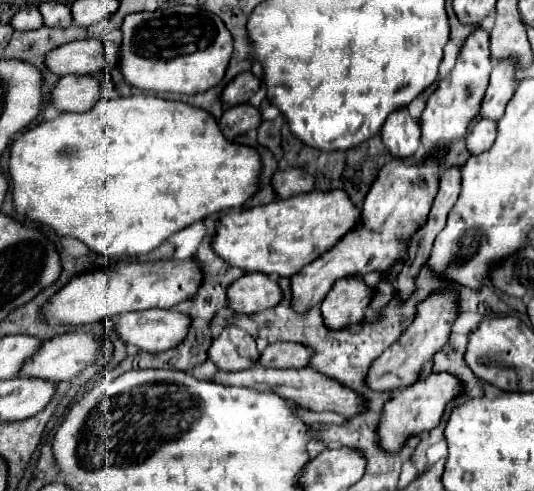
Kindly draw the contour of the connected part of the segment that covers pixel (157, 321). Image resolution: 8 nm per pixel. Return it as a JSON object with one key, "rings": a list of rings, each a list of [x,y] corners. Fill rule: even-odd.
{"rings":[[[154,308],[120,316],[114,332],[122,342],[136,346],[142,352],[156,354],[180,344],[186,338],[190,322],[188,314]]]}

